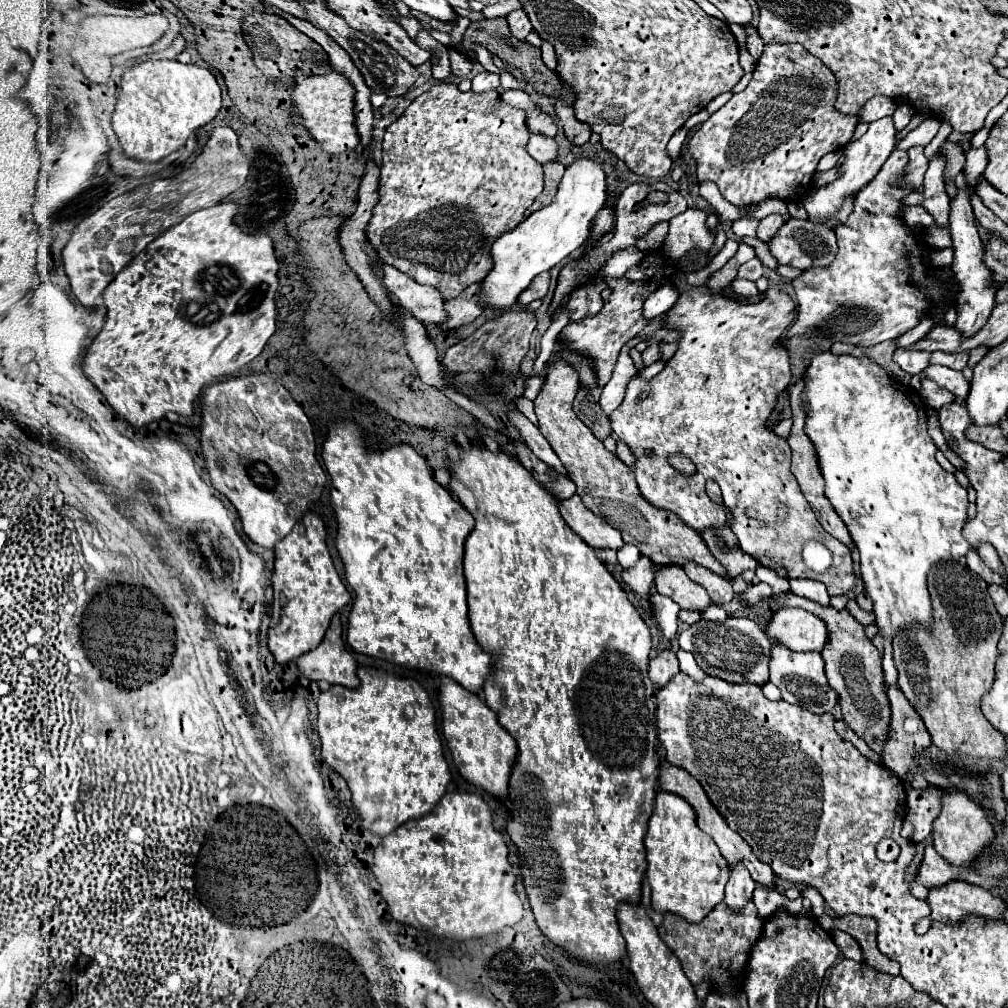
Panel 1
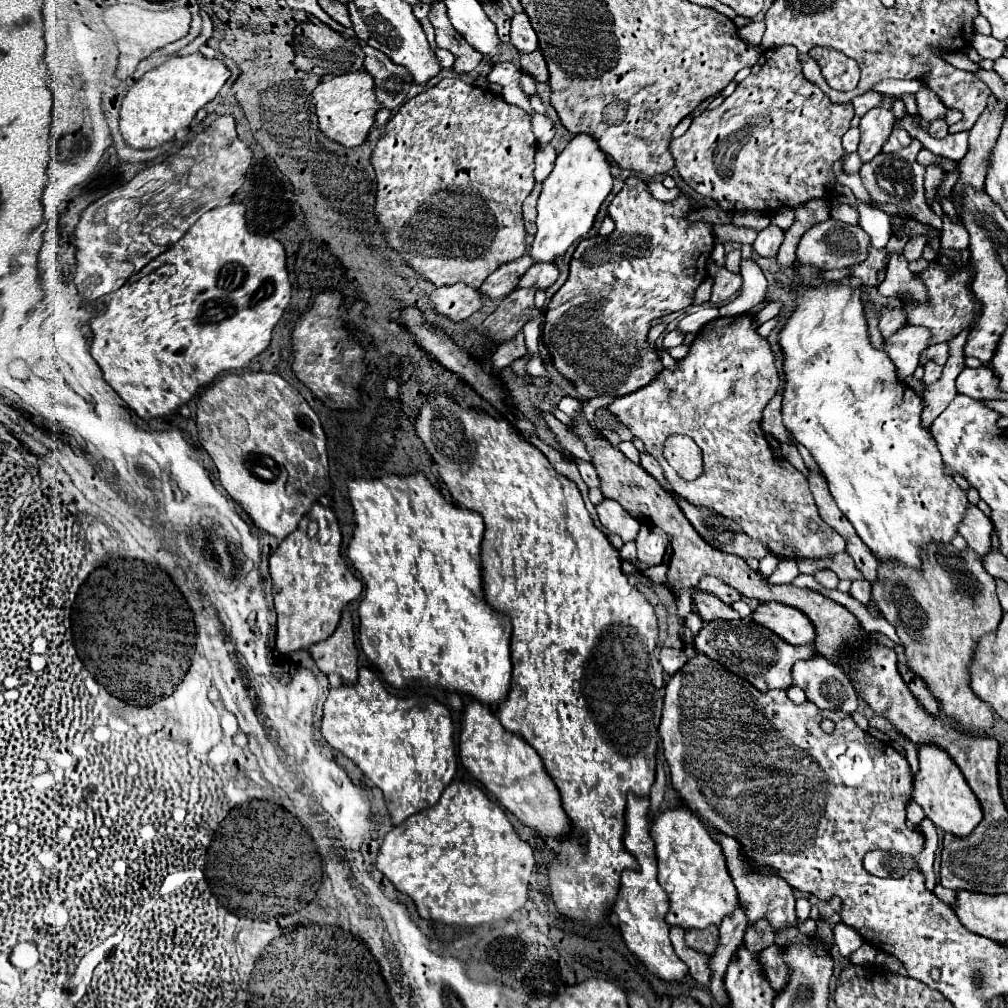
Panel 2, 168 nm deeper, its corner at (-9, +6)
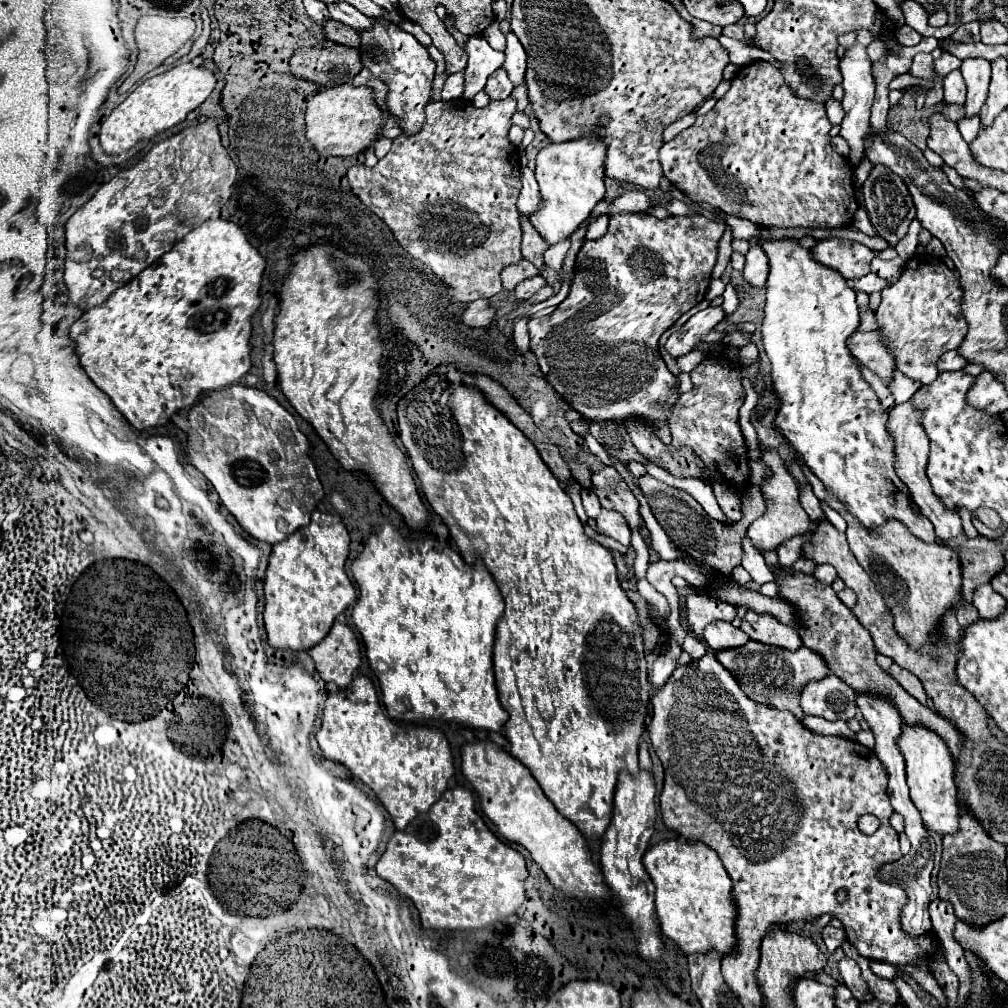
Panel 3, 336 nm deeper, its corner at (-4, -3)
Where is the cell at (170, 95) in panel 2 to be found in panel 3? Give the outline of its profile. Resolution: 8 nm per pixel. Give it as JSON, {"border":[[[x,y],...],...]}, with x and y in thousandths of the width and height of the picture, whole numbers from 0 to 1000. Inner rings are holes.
{"border":[[[176,63],[170,69],[146,77],[138,83],[100,123],[98,141],[106,153],[120,153],[126,151],[138,139],[148,139],[154,133],[182,121],[184,115],[199,105],[213,87],[215,77],[211,71],[203,67],[195,67],[191,63]]]}

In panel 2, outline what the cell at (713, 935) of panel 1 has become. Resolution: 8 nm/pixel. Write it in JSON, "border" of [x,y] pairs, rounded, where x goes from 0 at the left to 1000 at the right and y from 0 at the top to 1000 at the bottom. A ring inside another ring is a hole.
{"border":[[[700,920],[698,924],[681,924],[679,934],[685,941],[690,941],[690,943],[696,943],[696,945],[704,947],[714,938],[712,924],[714,924],[712,920]]]}

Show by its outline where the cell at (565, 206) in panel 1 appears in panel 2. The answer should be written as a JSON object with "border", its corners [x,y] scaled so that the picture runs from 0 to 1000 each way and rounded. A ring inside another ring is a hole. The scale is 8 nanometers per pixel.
{"border":[[[577,132],[571,134],[560,150],[554,152],[550,170],[542,176],[540,188],[534,197],[534,229],[528,237],[524,253],[530,259],[552,259],[556,257],[563,245],[585,231],[589,225],[591,213],[607,191],[607,172],[605,162],[599,150],[595,150],[591,138]]]}

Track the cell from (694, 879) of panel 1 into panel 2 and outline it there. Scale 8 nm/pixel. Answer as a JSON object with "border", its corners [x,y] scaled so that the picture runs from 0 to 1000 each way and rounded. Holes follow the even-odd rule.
{"border":[[[681,799],[657,805],[645,820],[645,830],[651,840],[653,876],[665,890],[661,914],[679,922],[714,918],[714,914],[732,898],[732,888],[722,866],[716,840],[698,820],[694,811]]]}

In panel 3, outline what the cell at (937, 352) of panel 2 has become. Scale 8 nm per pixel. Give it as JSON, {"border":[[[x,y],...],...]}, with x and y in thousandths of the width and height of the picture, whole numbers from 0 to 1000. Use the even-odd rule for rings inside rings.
{"border":[[[941,347],[938,349],[932,359],[930,359],[930,367],[932,369],[941,369],[941,367],[955,367],[961,359],[955,357],[955,353],[951,353],[949,347]]]}

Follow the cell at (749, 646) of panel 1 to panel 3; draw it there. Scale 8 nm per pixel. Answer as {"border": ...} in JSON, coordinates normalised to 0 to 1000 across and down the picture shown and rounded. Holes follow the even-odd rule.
{"border":[[[743,635],[743,639],[739,639],[737,643],[727,643],[727,645],[709,647],[709,649],[711,649],[713,657],[729,671],[729,675],[733,677],[737,687],[747,696],[761,698],[761,700],[767,700],[773,704],[783,704],[789,708],[789,712],[793,716],[797,714],[797,704],[793,700],[793,687],[797,685],[799,679],[803,679],[807,675],[814,675],[824,669],[816,651],[813,651],[811,647],[807,647],[799,641],[785,647],[779,643],[771,643],[771,641]]]}

